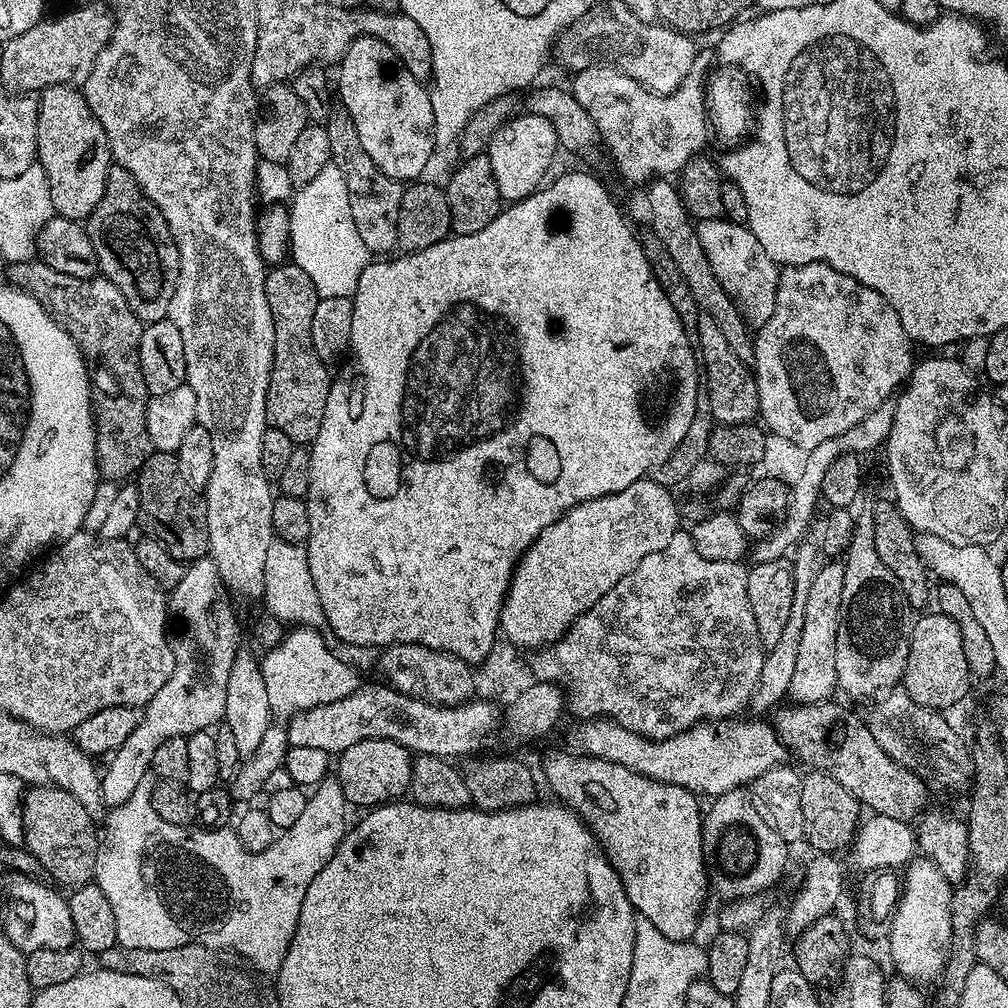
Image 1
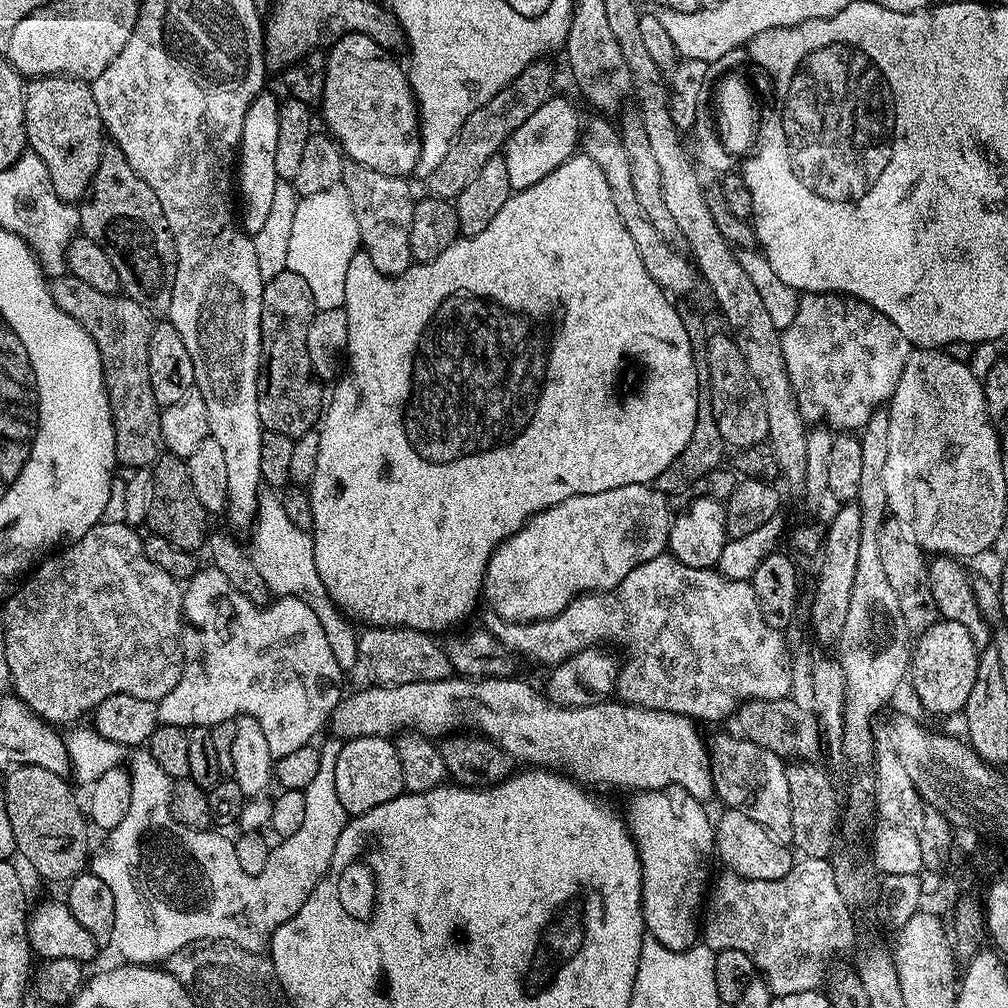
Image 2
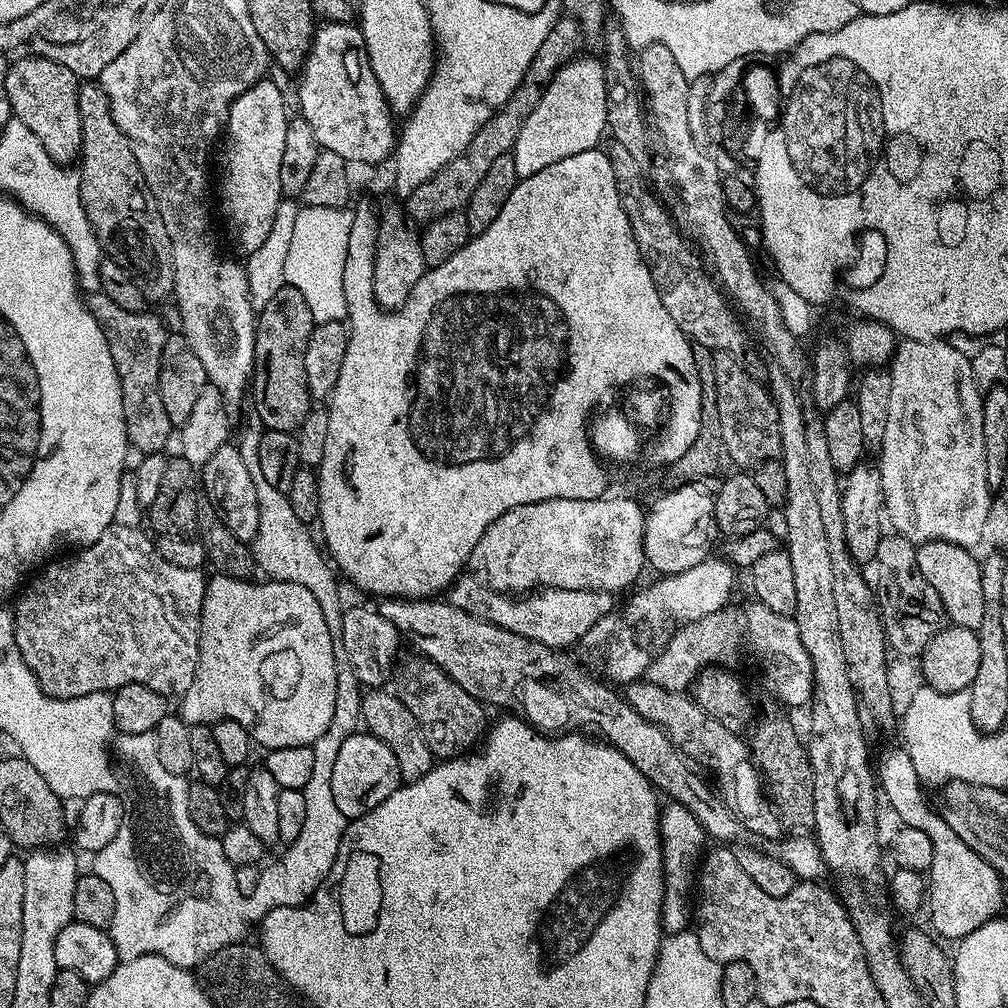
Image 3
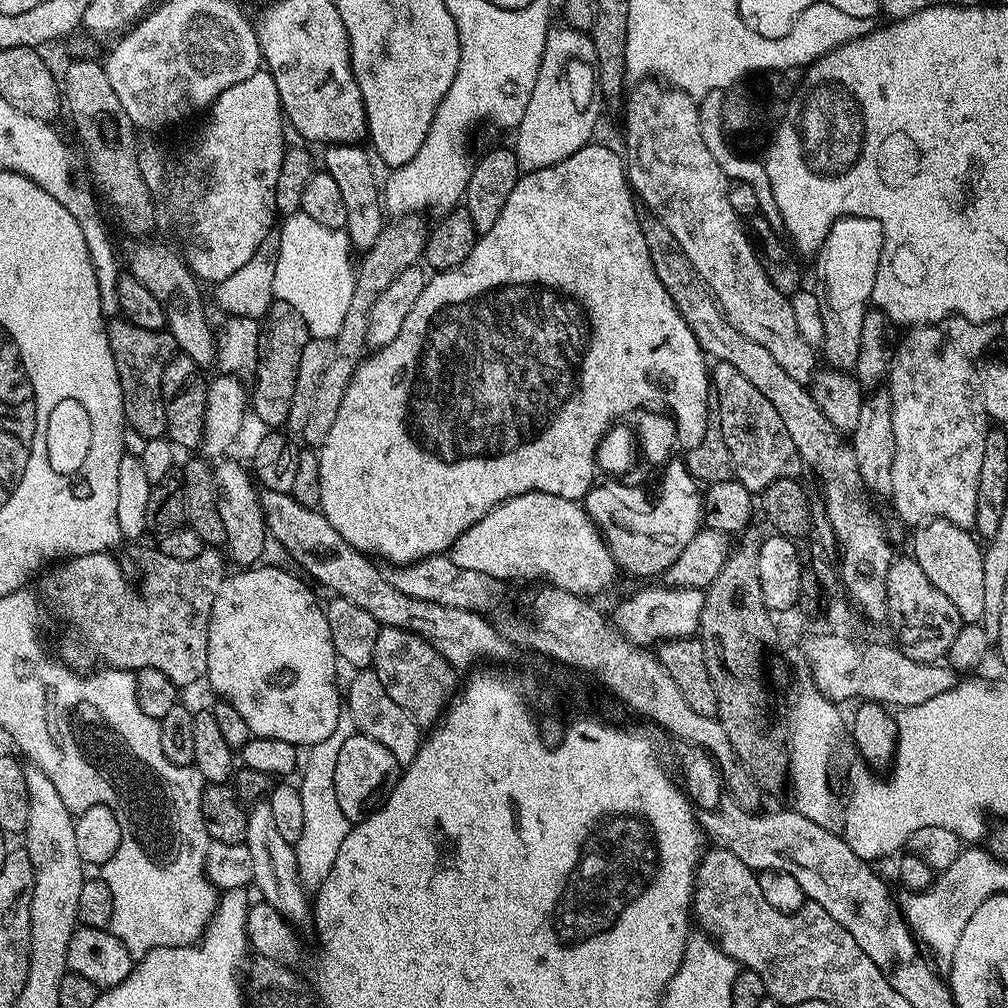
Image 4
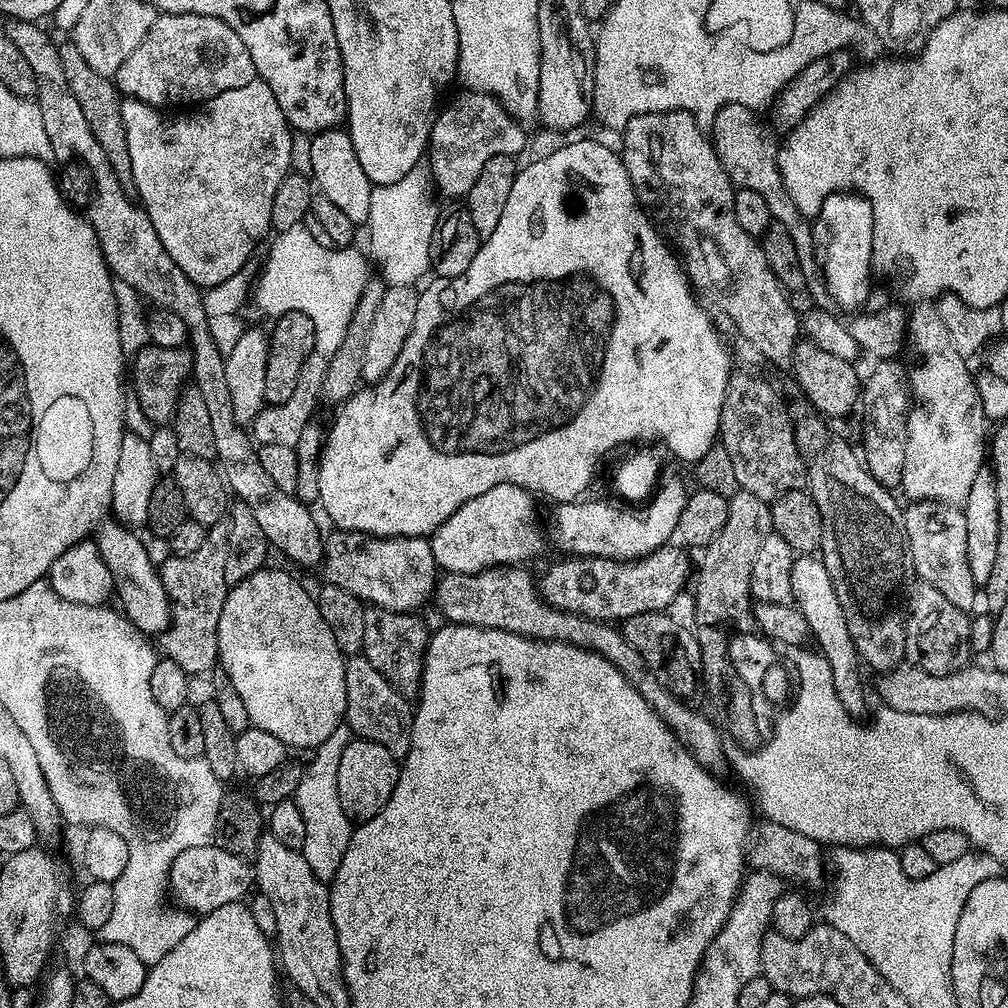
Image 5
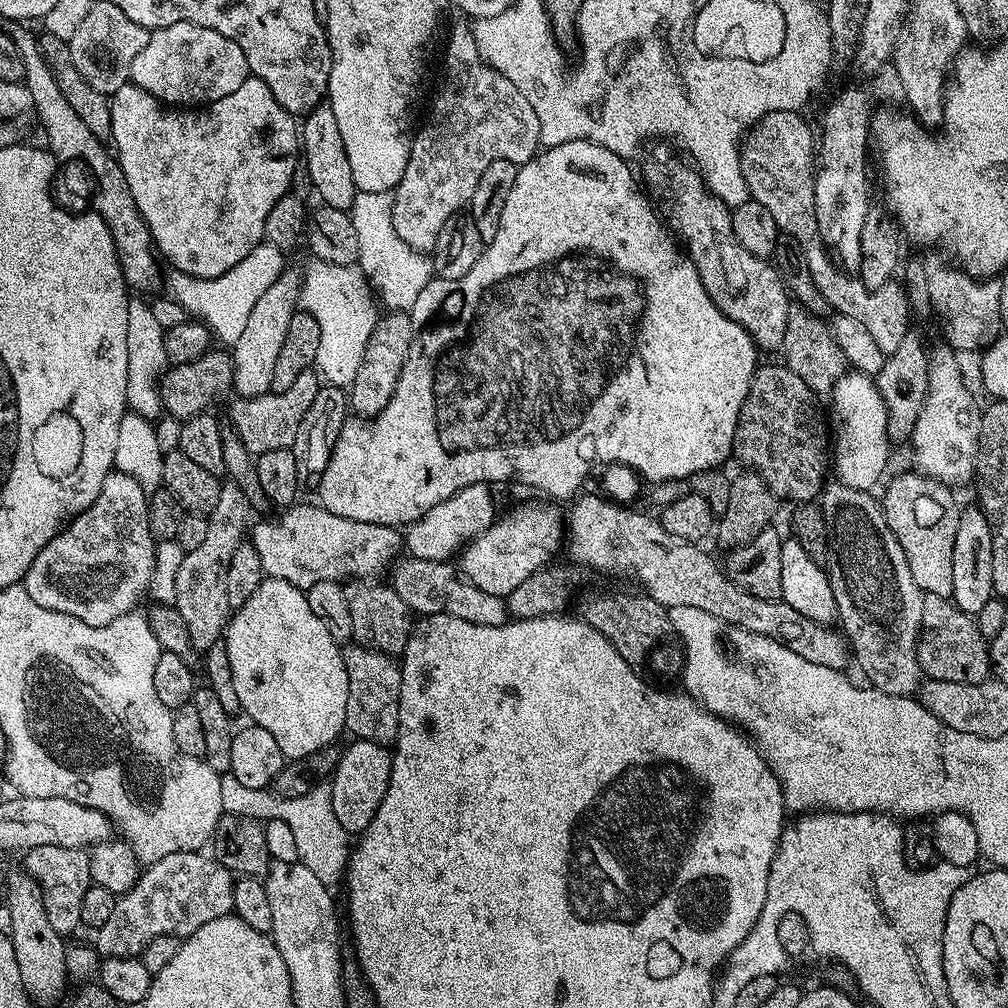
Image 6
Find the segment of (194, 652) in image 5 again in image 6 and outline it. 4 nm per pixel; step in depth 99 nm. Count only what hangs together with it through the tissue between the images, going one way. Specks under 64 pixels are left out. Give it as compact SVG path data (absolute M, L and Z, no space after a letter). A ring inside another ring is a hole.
M233 482L220 485L218 506L207 513L206 539L198 550L185 552L182 566L176 575L176 599L174 612L184 619L184 628L188 631L188 640L200 654L207 652L210 646L221 643L233 611L230 598L226 598L226 570L230 570L230 558L234 550L245 539L249 527L248 512L250 505L243 488Z

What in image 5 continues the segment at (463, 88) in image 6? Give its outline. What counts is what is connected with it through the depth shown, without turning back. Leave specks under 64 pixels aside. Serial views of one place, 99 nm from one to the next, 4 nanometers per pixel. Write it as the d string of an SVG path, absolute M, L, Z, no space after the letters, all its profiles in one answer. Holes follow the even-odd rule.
M462 93L448 109L441 109L432 124L428 162L435 187L448 196L467 195L482 168L496 156L518 156L525 144L525 129L491 93Z

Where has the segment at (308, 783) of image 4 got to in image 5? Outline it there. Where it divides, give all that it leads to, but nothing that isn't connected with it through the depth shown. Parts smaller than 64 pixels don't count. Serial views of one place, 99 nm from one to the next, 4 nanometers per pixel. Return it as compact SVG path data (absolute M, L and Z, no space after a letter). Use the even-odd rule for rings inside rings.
M341 726L334 730L334 734L330 734L330 738L326 738L326 742L316 747L311 753L312 761L307 761L294 795L306 826L302 847L304 857L306 862L310 862L310 870L314 870L316 877L325 882L331 882L336 877L354 827L353 821L342 810L342 802L338 798L338 762L342 762L342 750L346 750L349 739L349 729Z

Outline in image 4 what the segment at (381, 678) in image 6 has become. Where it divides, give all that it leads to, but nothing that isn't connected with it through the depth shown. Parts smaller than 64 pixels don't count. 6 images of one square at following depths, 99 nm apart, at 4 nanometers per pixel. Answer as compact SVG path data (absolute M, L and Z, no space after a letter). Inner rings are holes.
M360 670L353 676L356 677L349 682L348 688L346 684L346 711L350 714L357 733L374 738L374 742L382 742L382 746L394 754L401 766L414 762L422 743L420 725L414 722L414 718L410 718L410 714L406 714L406 710L402 710L402 706L398 706L398 702L394 702L394 698L390 698L390 694L386 694L376 672Z

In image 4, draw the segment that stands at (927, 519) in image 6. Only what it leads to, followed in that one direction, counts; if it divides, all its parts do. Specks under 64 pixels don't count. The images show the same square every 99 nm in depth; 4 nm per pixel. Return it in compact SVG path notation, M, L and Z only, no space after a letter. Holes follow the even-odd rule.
M929 520L913 532L916 533L912 536L910 555L922 566L922 574L950 598L964 624L980 624L986 610L986 601L982 599L984 548L979 544L981 541L969 529L945 520Z

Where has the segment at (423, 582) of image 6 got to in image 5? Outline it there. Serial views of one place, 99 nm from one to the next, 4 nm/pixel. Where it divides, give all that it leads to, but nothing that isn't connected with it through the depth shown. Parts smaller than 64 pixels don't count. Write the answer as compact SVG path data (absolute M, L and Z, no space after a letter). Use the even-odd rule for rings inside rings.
M497 566L486 572L471 572L465 576L461 572L445 571L437 579L434 593L434 605L445 617L445 621L454 624L469 624L475 628L493 628L503 632L513 632L519 636L529 636L531 640L560 640L564 644L573 644L579 648L589 648L600 656L605 656L646 698L650 707L666 722L684 747L703 768L720 770L725 767L726 748L720 741L720 732L700 712L687 708L685 701L675 696L659 675L644 665L642 654L626 642L619 627L602 620L592 620L578 613L556 609L543 599L532 576L524 566Z

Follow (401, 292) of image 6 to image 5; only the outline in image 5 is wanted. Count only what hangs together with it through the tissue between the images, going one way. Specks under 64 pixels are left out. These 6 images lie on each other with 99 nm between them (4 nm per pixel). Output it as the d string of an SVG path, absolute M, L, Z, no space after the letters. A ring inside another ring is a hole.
M418 166L393 184L375 185L370 194L370 214L366 221L368 228L368 244L372 247L370 251L370 260L373 265L380 267L379 275L382 277L385 285L406 286L415 285L416 280L420 280L424 275L429 275L430 265L432 263L432 235L436 229L436 217L438 207L432 201L432 192L434 184L430 179L430 172L427 167Z

